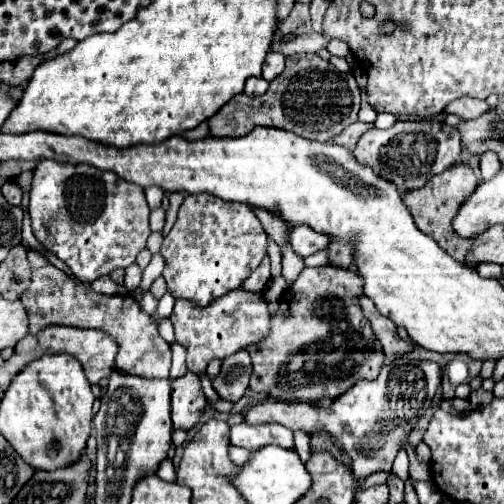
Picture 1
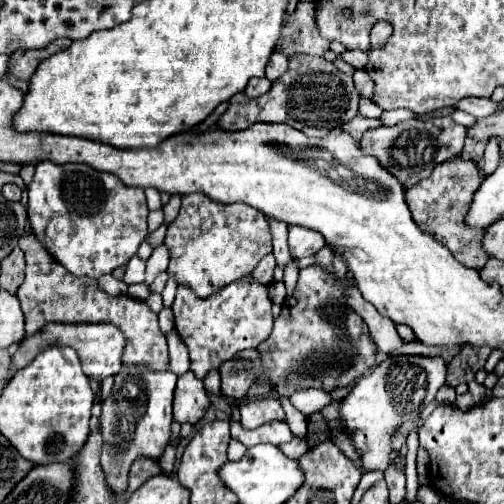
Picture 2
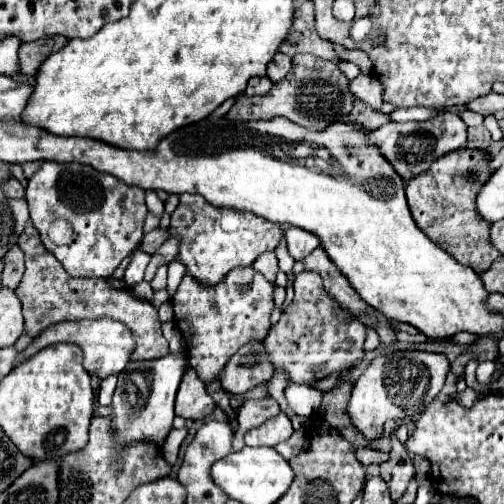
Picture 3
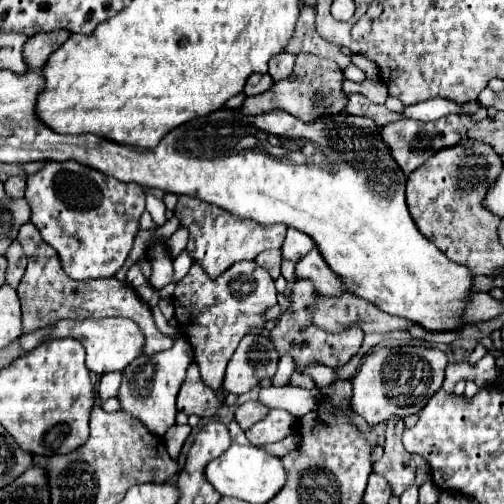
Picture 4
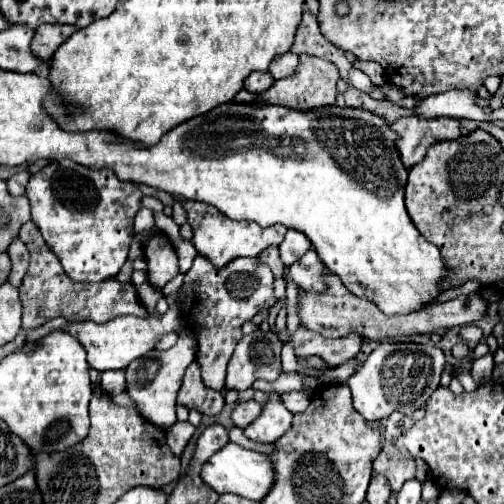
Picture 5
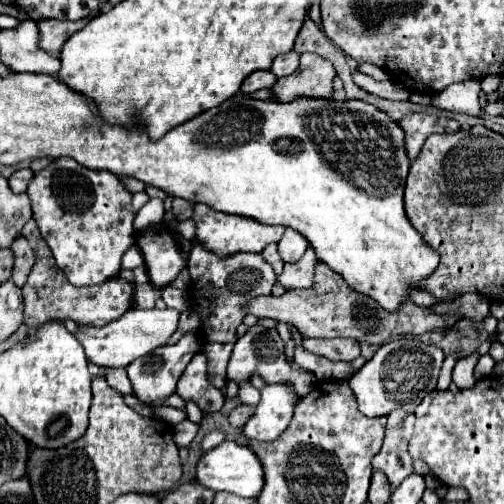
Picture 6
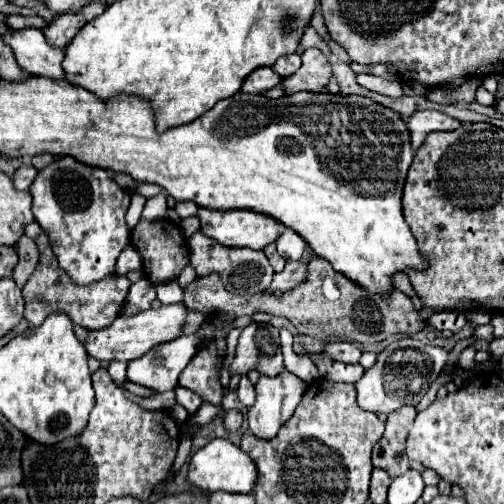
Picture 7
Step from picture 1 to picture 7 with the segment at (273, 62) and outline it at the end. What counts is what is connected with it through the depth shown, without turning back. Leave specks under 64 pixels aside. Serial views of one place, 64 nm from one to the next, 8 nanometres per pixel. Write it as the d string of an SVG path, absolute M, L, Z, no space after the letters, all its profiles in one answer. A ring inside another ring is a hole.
M288 54L288 56L280 56L278 60L276 60L276 64L272 66L272 70L276 70L276 74L280 74L282 78L286 78L286 76L290 76L290 74L294 74L298 68L300 68L300 54Z

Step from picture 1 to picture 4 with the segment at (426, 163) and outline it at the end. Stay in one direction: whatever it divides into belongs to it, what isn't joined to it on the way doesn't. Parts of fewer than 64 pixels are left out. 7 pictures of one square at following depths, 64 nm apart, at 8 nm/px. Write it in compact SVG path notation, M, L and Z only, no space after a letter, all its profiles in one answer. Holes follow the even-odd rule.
M448 114L448 116L442 116L442 118L434 120L434 122L418 122L418 120L406 120L404 118L404 120L386 124L380 130L382 142L388 146L388 150L392 152L392 158L396 160L396 164L400 166L400 170L406 176L410 176L416 168L420 168L438 150L460 144L464 136L466 136L466 124L458 114Z

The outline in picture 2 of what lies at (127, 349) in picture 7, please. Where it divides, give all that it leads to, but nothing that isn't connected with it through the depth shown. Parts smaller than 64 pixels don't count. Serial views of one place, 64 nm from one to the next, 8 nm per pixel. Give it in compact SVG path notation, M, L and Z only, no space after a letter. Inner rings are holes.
M48 324L38 334L26 336L22 340L18 352L12 356L8 378L12 378L16 370L30 364L30 360L34 360L34 356L38 356L42 350L46 350L50 346L70 346L70 348L74 348L78 358L82 360L84 374L88 378L96 380L96 382L102 382L104 378L114 376L122 368L120 356L122 356L122 350L124 350L124 334L118 328L112 328L112 324Z

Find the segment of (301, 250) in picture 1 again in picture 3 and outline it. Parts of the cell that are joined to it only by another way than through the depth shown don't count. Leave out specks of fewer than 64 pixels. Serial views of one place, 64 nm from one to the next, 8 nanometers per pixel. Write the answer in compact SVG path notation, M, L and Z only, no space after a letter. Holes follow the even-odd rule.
M296 226L286 228L286 240L288 240L288 252L294 260L304 260L312 250L320 246L320 238L316 234Z

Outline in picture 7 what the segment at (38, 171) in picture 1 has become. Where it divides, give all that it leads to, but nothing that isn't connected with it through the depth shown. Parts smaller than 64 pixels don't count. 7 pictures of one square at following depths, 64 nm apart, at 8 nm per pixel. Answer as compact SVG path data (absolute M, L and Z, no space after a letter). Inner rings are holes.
M62 156L38 172L30 194L34 220L46 232L60 268L68 272L74 284L86 286L116 272L116 260L130 244L130 228L126 224L130 194L114 182L112 172Z

